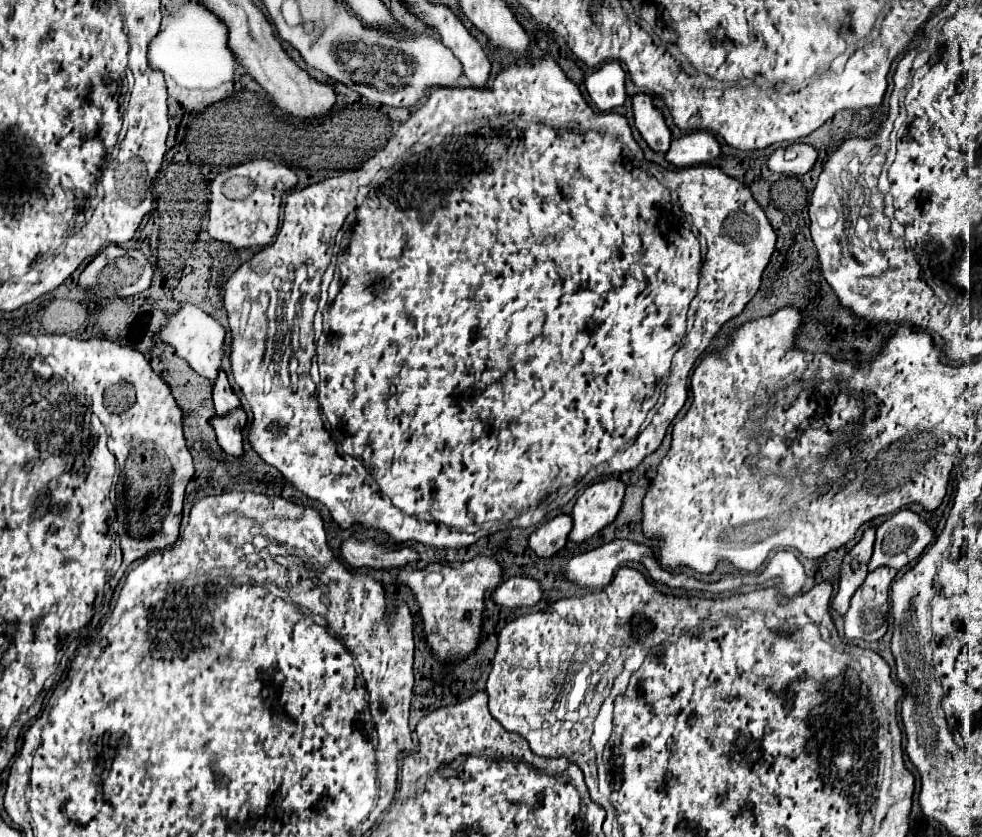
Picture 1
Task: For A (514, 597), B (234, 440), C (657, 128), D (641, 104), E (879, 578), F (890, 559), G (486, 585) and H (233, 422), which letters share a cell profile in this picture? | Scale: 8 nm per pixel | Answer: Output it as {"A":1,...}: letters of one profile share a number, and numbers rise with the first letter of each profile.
{"A":1,"B":2,"C":3,"D":3,"E":4,"F":5,"G":6,"H":2}

